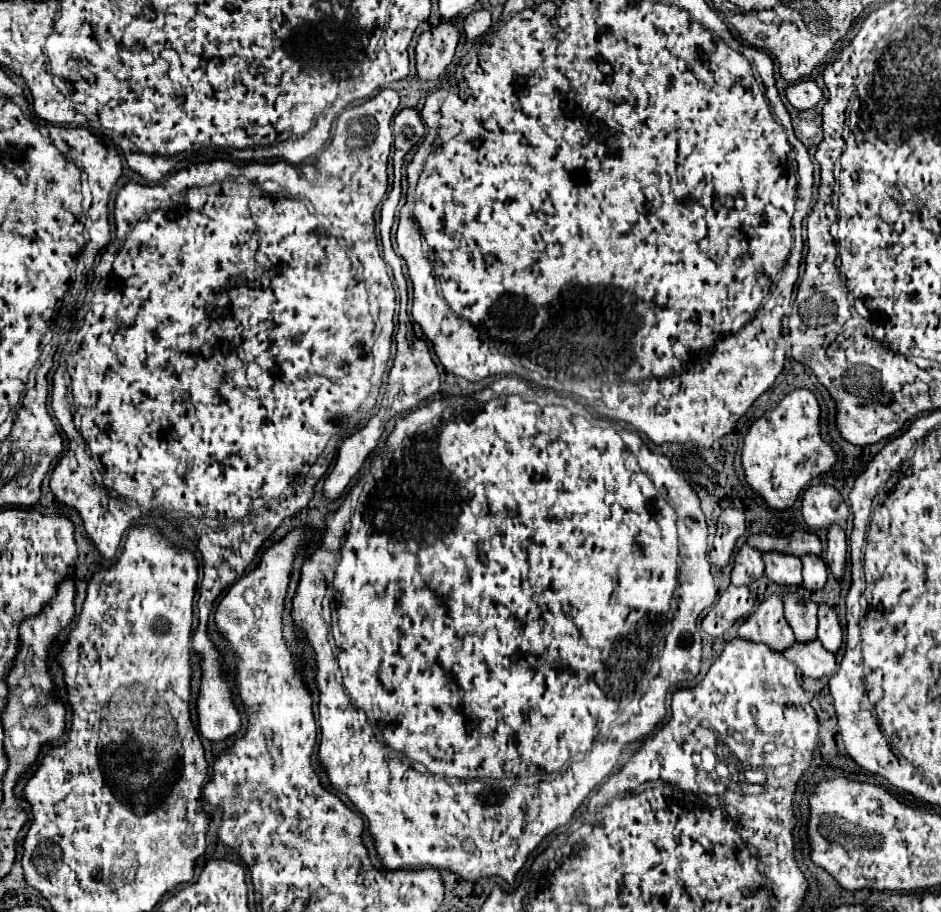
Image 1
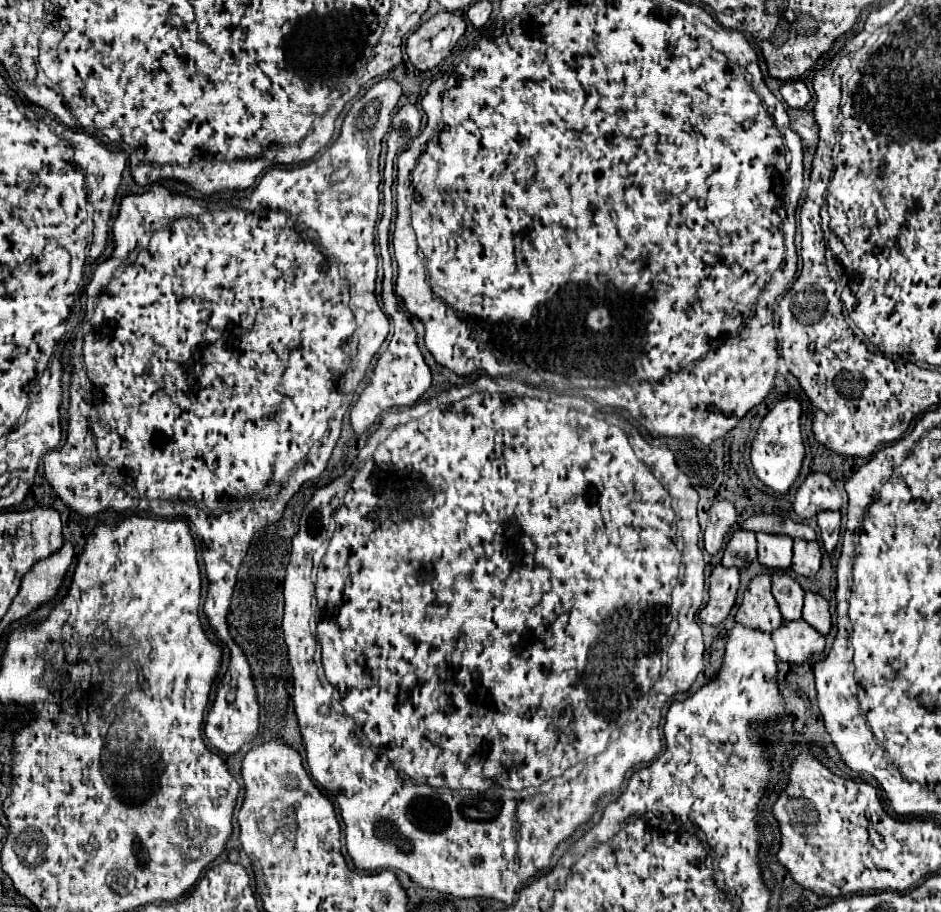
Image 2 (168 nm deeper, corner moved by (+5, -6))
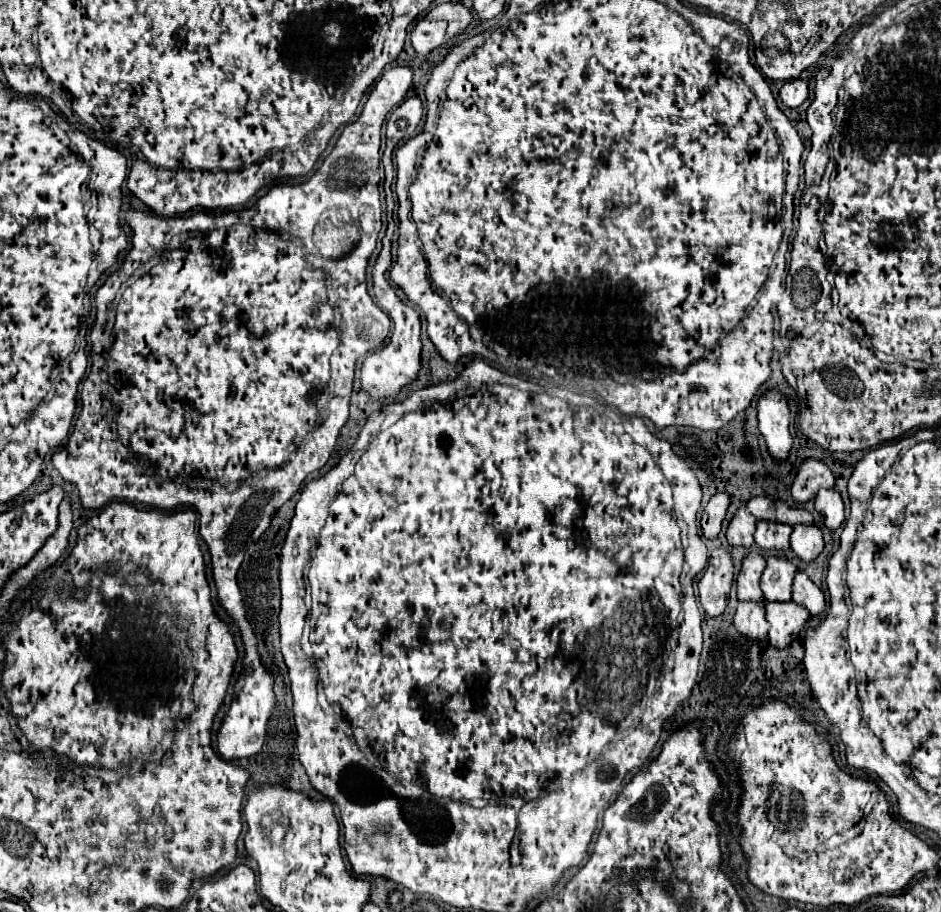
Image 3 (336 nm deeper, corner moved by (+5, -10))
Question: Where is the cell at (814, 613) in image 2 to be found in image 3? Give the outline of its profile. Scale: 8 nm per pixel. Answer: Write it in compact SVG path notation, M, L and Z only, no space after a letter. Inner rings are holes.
M796 573L794 577L794 603L800 607L806 607L812 617L818 617L824 613L826 599L820 587L816 587L804 573Z

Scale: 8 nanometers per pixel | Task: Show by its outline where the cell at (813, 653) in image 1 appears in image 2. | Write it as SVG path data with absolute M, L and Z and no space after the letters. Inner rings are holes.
M798 619L794 623L784 623L778 631L772 631L772 641L776 645L776 655L786 663L804 663L812 655L824 651L824 635L814 631L810 623Z

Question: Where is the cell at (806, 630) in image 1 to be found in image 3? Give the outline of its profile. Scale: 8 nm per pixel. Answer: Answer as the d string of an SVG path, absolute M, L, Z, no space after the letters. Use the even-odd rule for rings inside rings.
M770 557L766 571L762 573L762 591L768 601L788 603L792 601L792 583L794 583L796 567L778 557Z

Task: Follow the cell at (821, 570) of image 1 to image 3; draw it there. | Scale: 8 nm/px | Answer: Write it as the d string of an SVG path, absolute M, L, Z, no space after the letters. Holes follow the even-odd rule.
M796 525L794 531L792 531L792 535L790 535L790 547L792 547L794 555L798 559L802 559L804 563L816 561L816 557L824 549L822 529L816 527L816 525L810 525L810 527Z

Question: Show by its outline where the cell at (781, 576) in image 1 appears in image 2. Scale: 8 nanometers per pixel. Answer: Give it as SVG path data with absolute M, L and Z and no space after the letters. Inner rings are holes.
M756 533L758 561L770 569L788 569L792 561L792 537Z

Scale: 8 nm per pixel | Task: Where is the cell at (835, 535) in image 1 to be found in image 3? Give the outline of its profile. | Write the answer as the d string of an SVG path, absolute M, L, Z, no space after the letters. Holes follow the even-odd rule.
M818 491L816 495L816 511L824 517L824 525L830 531L836 531L844 521L844 503L840 493L834 491Z

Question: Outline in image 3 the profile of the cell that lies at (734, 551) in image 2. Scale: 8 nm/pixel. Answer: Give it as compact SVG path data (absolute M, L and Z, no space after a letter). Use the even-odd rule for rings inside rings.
M744 507L738 509L738 513L734 515L726 531L728 545L730 547L752 547L754 531L756 531L756 519Z

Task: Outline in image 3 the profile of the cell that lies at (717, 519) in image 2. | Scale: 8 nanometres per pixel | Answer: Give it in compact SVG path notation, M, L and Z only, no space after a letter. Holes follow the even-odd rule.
M718 493L710 499L710 503L706 505L704 513L702 513L702 531L704 531L704 537L714 541L722 529L722 521L726 517L726 511L728 511L728 505L730 505L730 499L724 495L724 493Z

